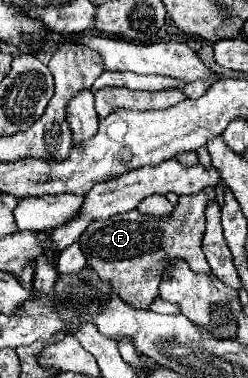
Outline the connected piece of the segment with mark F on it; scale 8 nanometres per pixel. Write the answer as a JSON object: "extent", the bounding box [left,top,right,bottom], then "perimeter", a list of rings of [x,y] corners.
{"extent":[82,187,216,311],"perimeter":[[[214,187],[202,189],[202,193],[182,195],[168,219],[140,215],[134,209],[106,221],[98,221],[98,229],[94,229],[94,233],[82,233],[82,253],[102,281],[118,289],[118,297],[122,297],[122,301],[130,303],[132,309],[150,311],[150,305],[158,297],[160,275],[172,257],[186,257],[190,269],[196,273],[210,273],[210,265],[202,253],[202,233],[206,225],[204,213],[212,201],[216,201]]]}

